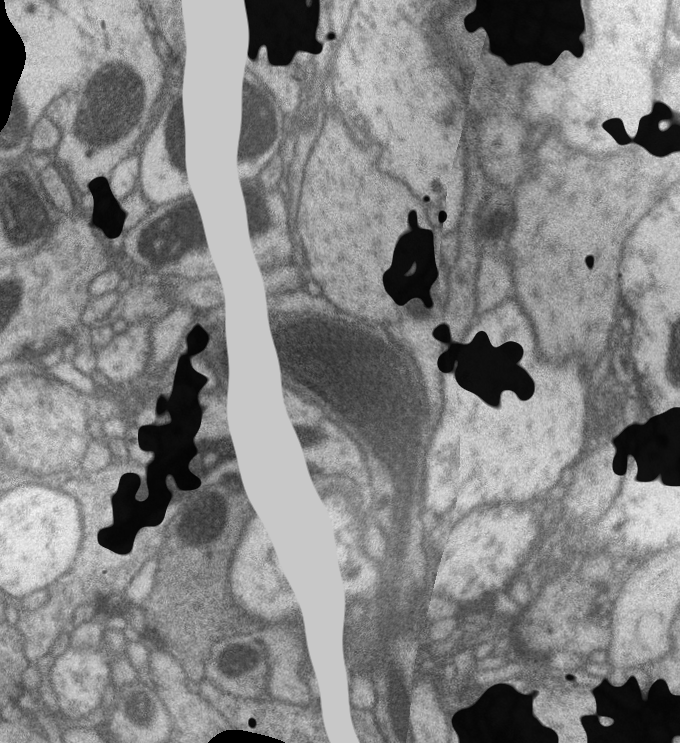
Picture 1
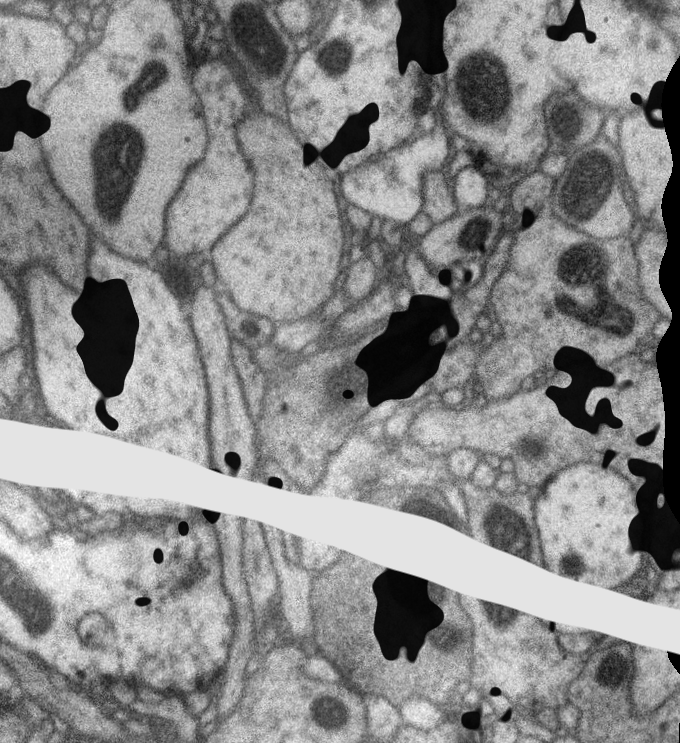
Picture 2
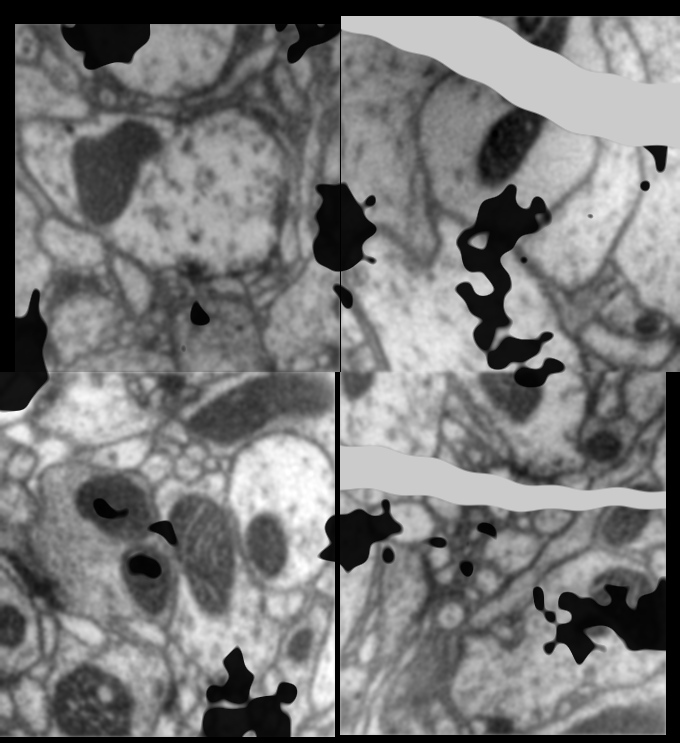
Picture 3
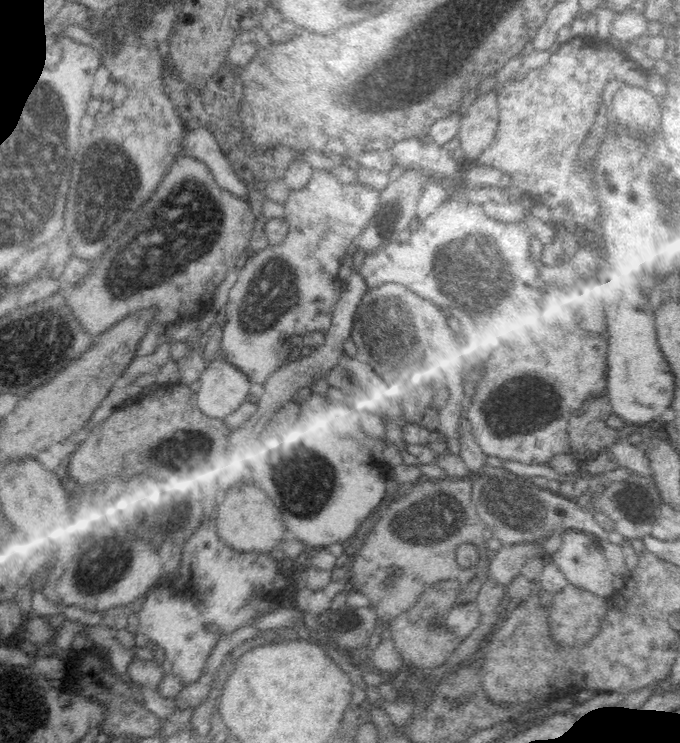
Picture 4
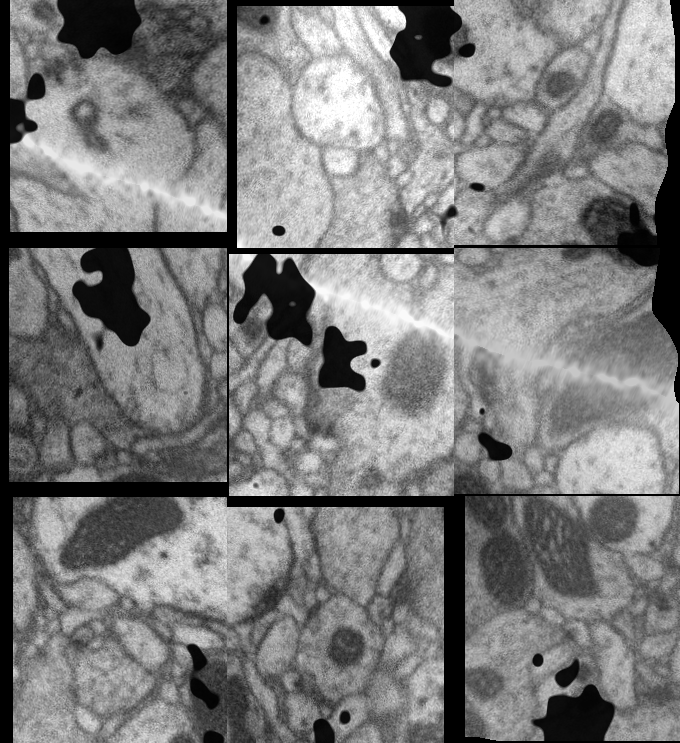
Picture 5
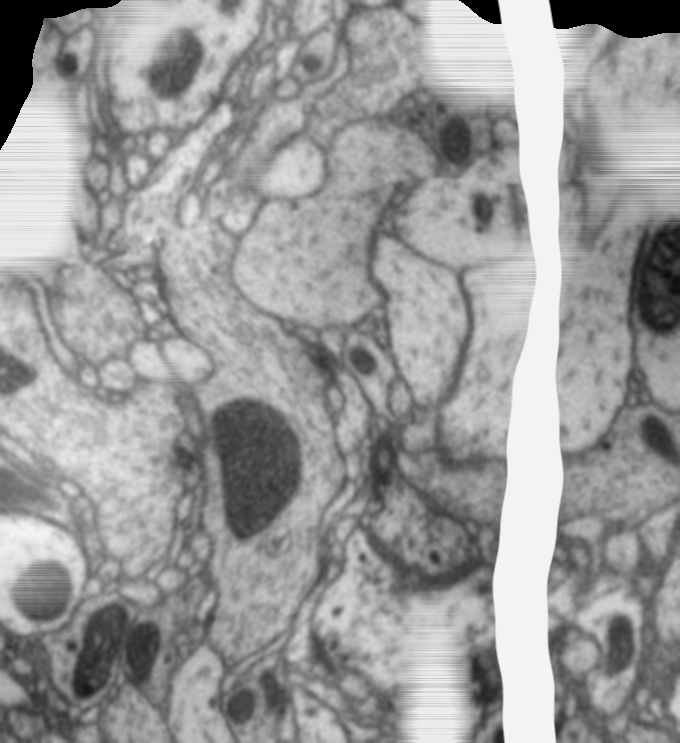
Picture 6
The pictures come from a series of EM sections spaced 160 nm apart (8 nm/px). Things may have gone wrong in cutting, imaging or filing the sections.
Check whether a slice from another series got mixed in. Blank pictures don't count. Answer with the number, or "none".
4

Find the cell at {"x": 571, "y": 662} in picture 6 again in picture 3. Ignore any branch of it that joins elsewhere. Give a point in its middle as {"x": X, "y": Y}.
{"x": 76, "y": 248}

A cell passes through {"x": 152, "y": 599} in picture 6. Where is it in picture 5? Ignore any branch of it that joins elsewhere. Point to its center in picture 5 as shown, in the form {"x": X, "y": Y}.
{"x": 516, "y": 475}

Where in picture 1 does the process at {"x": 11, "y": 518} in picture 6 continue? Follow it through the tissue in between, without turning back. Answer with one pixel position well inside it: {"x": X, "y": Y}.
{"x": 29, "y": 537}

